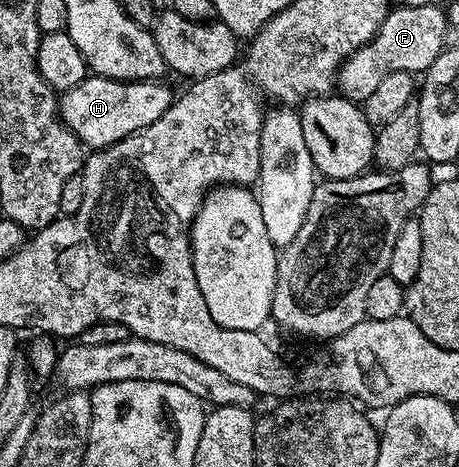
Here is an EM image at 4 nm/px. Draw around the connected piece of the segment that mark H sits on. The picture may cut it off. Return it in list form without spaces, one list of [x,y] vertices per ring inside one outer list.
[[[89,74],[78,86],[59,97],[59,119],[84,146],[92,150],[109,148],[114,142],[158,122],[172,104],[174,91],[159,79],[111,80],[105,76]]]

